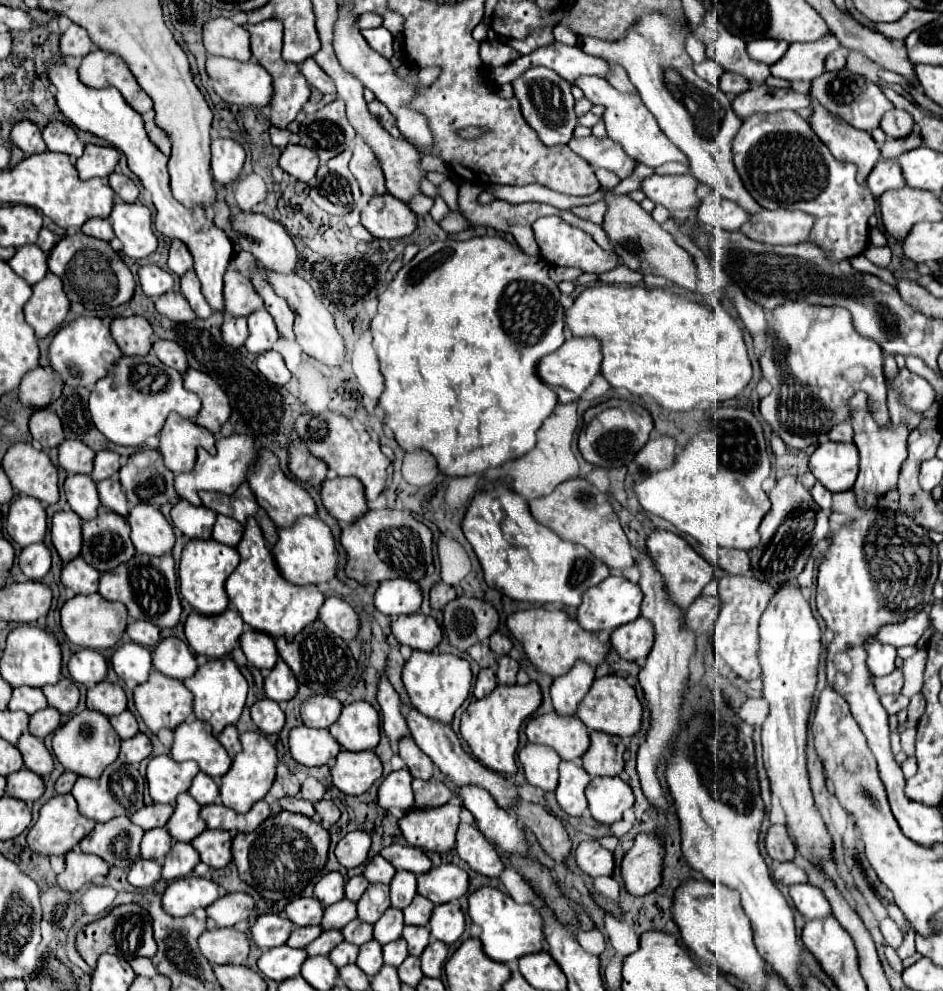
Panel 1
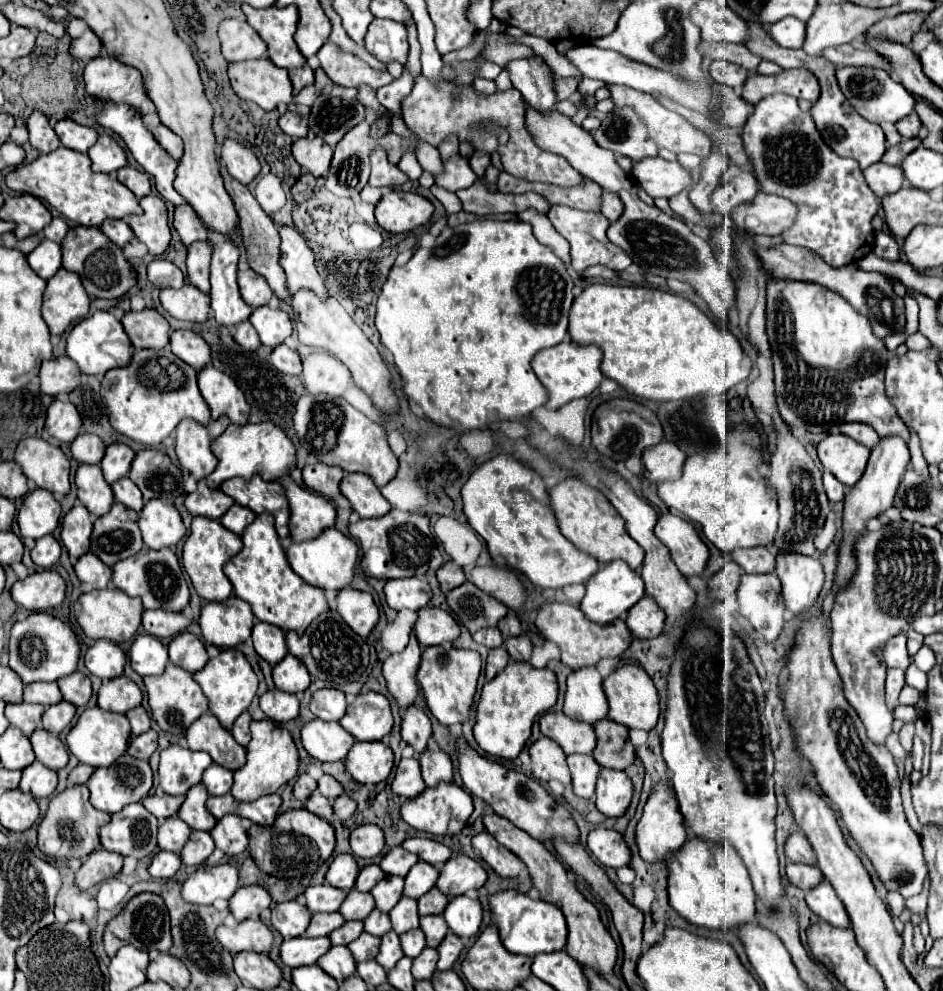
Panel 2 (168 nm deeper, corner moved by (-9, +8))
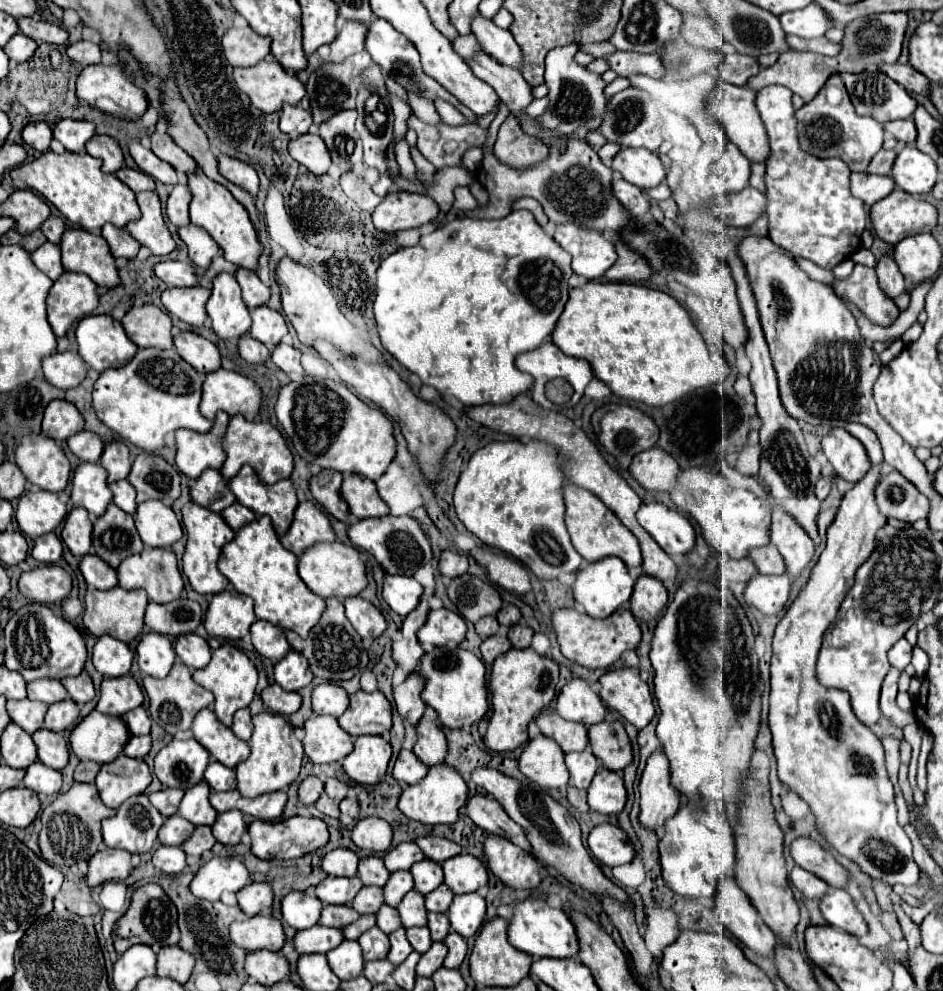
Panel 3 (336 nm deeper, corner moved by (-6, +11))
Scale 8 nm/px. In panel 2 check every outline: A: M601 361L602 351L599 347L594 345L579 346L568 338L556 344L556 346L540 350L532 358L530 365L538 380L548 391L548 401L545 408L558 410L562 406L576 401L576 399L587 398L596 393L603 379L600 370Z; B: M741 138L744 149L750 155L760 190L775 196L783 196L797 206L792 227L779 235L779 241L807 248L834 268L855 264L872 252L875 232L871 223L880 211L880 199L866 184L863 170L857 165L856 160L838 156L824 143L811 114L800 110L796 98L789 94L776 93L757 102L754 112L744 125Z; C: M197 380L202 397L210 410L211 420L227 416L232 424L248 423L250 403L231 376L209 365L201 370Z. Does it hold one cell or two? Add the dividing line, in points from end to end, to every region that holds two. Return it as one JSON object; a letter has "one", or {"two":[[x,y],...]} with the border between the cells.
{"A":"one","B":"one","C":"one"}

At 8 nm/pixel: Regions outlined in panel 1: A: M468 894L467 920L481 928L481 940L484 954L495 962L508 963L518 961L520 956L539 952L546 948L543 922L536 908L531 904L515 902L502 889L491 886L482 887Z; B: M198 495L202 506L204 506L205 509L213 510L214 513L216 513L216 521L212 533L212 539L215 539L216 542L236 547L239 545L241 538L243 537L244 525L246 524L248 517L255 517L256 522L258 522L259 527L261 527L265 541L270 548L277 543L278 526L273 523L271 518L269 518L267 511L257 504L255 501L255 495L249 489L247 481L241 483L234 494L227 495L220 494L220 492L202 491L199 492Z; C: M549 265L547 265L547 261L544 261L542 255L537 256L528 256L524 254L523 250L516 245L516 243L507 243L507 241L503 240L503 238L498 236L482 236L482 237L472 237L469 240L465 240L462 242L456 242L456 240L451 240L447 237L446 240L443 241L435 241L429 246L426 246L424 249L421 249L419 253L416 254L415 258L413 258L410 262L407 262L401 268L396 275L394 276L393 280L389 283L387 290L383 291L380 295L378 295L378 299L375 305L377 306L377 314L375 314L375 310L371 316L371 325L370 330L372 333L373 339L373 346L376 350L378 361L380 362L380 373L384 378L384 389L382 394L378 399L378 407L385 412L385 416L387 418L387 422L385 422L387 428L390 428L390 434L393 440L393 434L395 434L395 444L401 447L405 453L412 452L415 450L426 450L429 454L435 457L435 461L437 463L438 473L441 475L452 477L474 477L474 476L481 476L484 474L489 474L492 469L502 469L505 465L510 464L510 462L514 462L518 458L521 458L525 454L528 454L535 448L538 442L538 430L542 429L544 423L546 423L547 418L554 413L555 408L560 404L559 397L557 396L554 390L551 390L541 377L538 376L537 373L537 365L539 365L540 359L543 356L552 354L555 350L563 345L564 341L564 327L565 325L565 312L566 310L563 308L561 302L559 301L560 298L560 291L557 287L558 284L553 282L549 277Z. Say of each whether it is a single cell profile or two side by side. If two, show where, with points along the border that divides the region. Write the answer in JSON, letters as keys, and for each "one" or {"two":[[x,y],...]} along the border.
{"A":"one","B":{"two":[[216,515],[222,514],[233,517],[243,525]]},"C":"one"}

